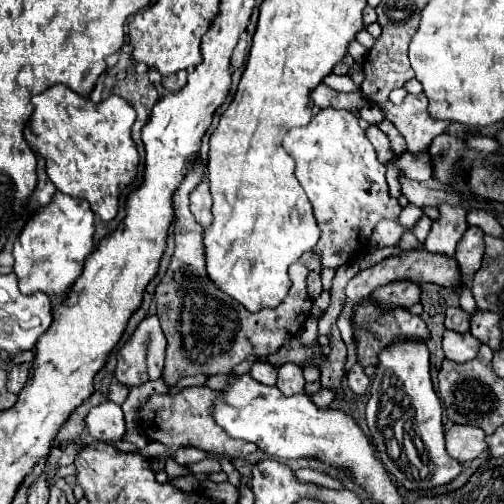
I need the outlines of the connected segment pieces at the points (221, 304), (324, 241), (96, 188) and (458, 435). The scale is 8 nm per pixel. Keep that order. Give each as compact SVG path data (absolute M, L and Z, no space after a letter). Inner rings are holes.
M201 160L187 174L187 180L181 182L175 192L175 254L167 268L167 274L161 278L161 284L155 290L157 298L157 316L167 338L167 358L163 380L167 386L175 386L183 376L217 376L231 374L233 368L245 362L249 356L267 358L289 342L309 318L313 300L307 296L307 314L305 314L305 292L307 292L307 268L299 262L289 266L289 278L293 282L285 302L277 308L267 308L257 314L245 310L243 304L229 298L221 292L205 270L205 246L203 246L203 228L195 222L189 212L189 194L199 184L203 176Z
M333 108L321 110L307 126L291 132L285 150L295 160L295 176L307 192L315 220L321 228L321 238L313 248L321 258L321 268L337 270L345 266L353 256L367 250L369 238L381 220L399 218L399 200L389 196L385 180L387 166L377 160L377 154L353 112Z
M55 84L47 88L45 92L37 94L31 98L35 110L27 122L25 128L25 140L35 150L35 154L43 156L47 162L47 176L51 182L57 186L59 192L87 200L91 204L91 210L101 218L101 220L111 220L117 214L117 200L121 188L125 188L137 174L137 162L139 154L137 148L131 140L131 126L135 122L135 110L131 104L127 104L119 96L109 96L99 104L93 104L89 98L79 96L77 92L69 90L63 84Z
M453 426L445 434L447 442L447 452L453 456L457 462L471 462L479 454L487 450L485 442L485 432L477 426Z

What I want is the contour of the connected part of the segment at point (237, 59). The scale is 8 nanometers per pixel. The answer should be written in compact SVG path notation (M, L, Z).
M241 38L241 40L239 40L239 44L237 44L237 46L235 46L235 50L233 50L231 68L233 68L233 70L237 70L237 68L245 62L245 56L247 56L247 40L245 40L245 38Z

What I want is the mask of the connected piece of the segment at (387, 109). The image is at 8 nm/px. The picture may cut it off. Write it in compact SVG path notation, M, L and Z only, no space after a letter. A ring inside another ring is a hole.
M407 94L407 98L401 104L393 104L391 100L377 104L379 110L385 114L387 120L391 120L397 130L407 140L409 152L421 152L427 150L431 140L449 126L449 122L435 120L427 114L427 98L425 94Z

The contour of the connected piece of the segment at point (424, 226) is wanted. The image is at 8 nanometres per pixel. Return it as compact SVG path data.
M423 216L423 218L417 222L417 226L413 228L413 234L417 236L417 240L419 240L419 242L423 242L423 240L425 240L425 236L427 236L427 232L429 232L431 224L433 224L433 220L431 220L429 216Z

